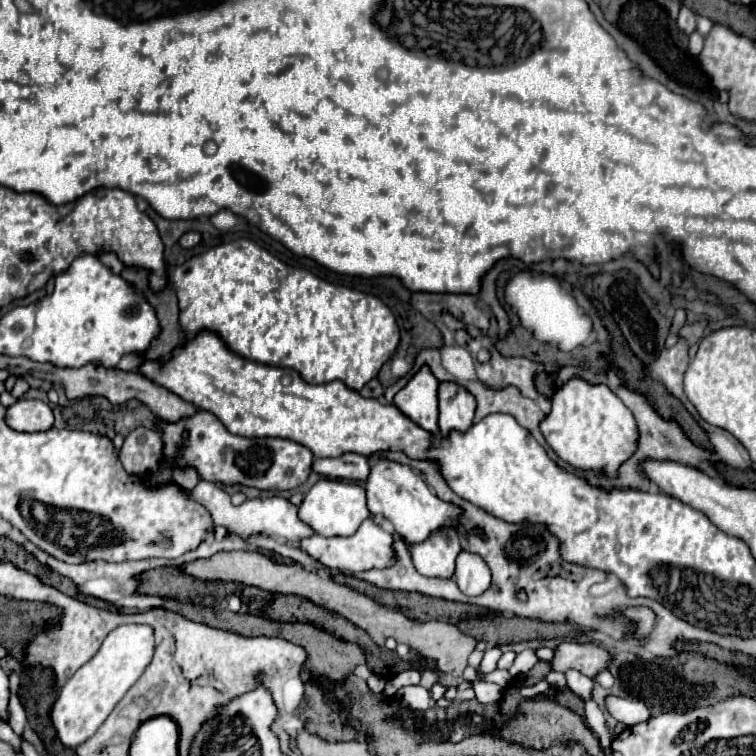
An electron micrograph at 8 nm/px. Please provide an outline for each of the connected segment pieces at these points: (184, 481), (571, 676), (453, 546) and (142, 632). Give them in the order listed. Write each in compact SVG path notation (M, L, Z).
M174 468L174 480L176 484L180 484L182 488L194 488L198 484L198 474L194 468Z
M568 670L568 672L566 672L566 680L568 680L568 688L570 688L576 696L580 696L582 700L590 700L590 698L592 698L594 682L592 682L588 676L584 676L584 674L576 672L576 670Z
M448 528L448 532L436 532L436 536L430 536L424 544L410 546L410 556L416 570L422 576L444 580L454 576L456 558L460 552L460 536L454 528Z
M126 624L108 634L94 658L90 658L66 684L58 690L52 704L50 720L58 740L68 748L82 746L96 734L100 724L108 718L128 688L140 678L154 654L152 628L144 624Z

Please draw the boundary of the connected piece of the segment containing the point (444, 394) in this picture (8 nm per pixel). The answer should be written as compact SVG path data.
M440 382L438 386L438 410L440 410L440 432L448 436L450 430L466 432L472 426L476 398L456 382Z

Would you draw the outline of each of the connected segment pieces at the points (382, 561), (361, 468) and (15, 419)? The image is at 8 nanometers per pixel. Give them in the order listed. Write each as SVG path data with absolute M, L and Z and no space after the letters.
M370 518L362 522L362 526L358 528L356 534L348 536L348 538L324 538L314 534L312 538L304 540L304 544L300 544L302 550L310 552L312 558L316 558L318 562L322 562L326 568L336 570L336 572L350 572L350 574L358 574L358 572L366 572L366 570L384 570L394 566L394 562L398 560L396 552L394 552L394 536L390 532L386 532L384 528L380 528L378 524L374 524Z
M342 454L338 458L314 460L312 470L322 476L328 476L328 478L366 482L370 476L370 462L368 462L368 458L364 458L360 454Z
M16 400L6 410L6 424L18 432L42 432L52 428L52 408L40 400Z

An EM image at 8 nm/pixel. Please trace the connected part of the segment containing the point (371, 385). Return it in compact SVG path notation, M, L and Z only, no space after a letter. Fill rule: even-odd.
M374 378L374 380L370 380L370 382L360 390L360 394L362 394L364 398L380 398L380 396L384 394L384 390L382 390L382 384L378 382L378 378Z

